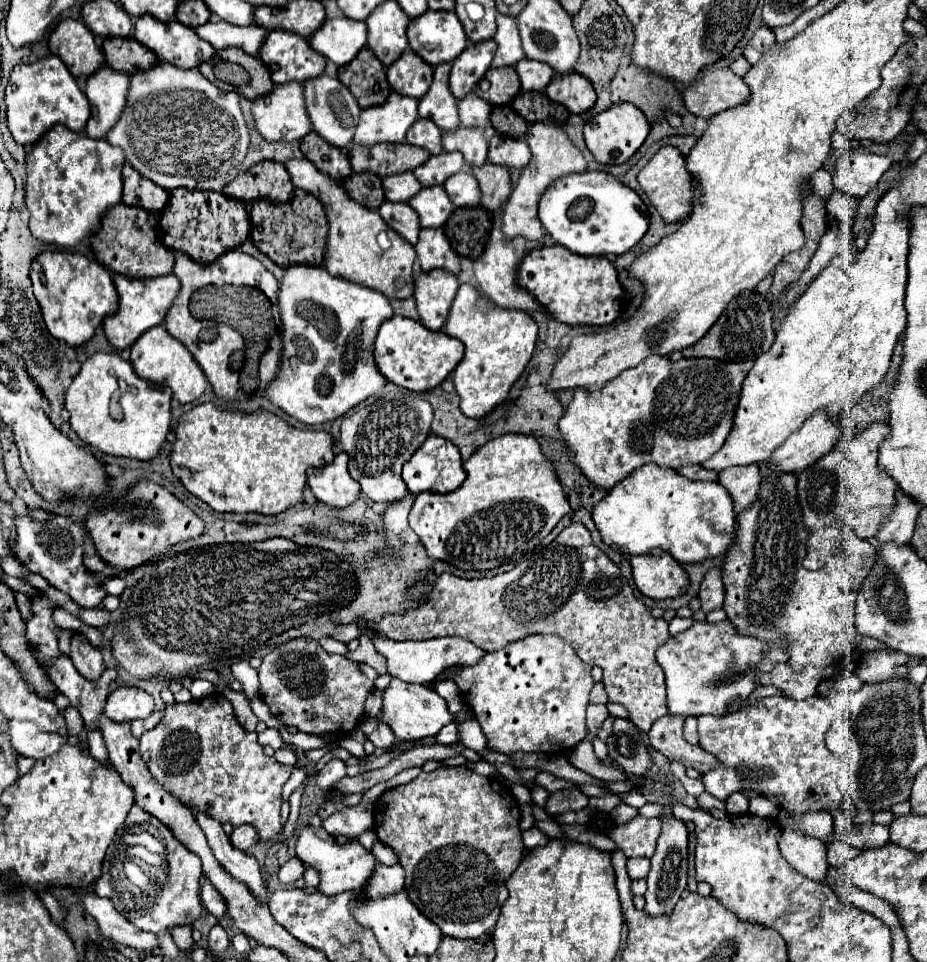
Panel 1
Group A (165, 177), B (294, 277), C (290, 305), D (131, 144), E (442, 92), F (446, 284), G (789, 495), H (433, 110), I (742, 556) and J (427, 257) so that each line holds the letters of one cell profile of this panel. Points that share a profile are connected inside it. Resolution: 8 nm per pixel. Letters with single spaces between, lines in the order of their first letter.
A D
B C
E H
F
G I
J

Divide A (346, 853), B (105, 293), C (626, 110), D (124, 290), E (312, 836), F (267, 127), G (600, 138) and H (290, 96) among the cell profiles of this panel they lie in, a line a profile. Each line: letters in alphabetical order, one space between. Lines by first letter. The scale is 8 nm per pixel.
A E
B
C G
D
F H

